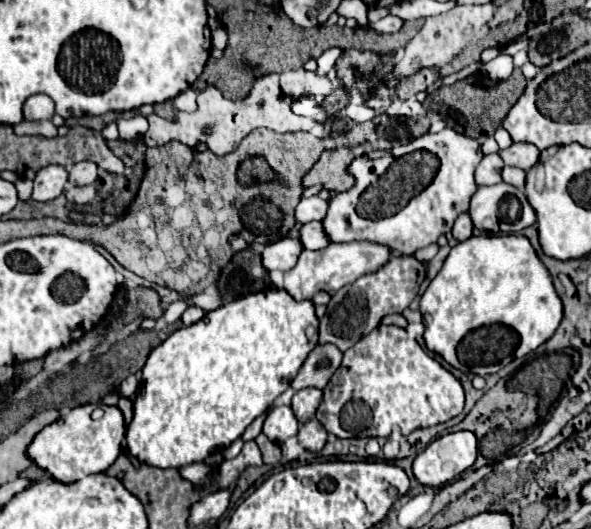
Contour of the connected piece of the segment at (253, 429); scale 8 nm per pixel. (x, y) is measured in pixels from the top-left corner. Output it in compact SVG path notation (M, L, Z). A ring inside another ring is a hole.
M258 416L248 428L246 428L246 432L242 434L242 440L246 442L246 440L254 440L260 432L262 432L262 422L264 422L264 416Z

